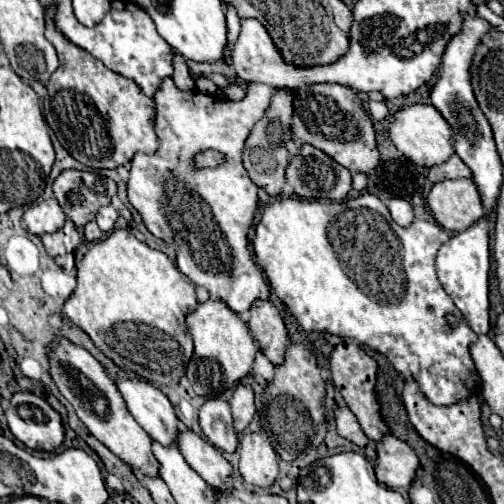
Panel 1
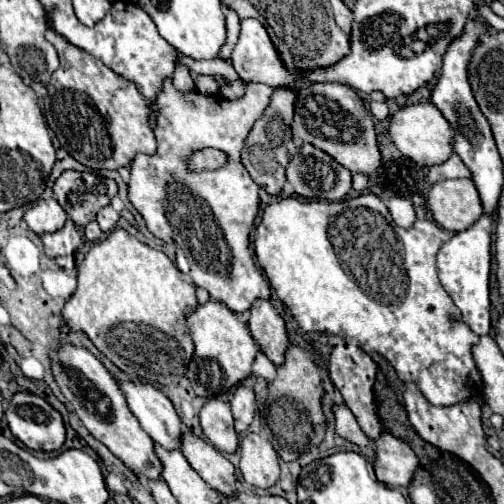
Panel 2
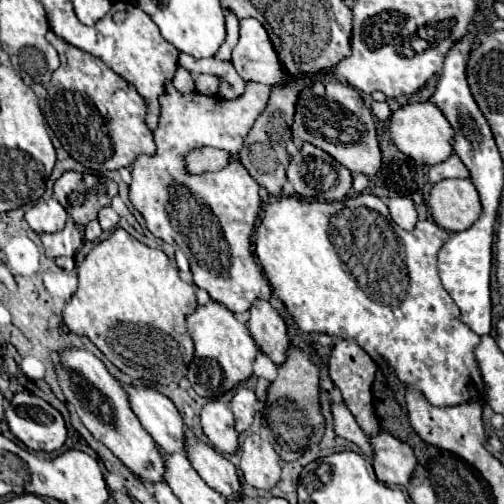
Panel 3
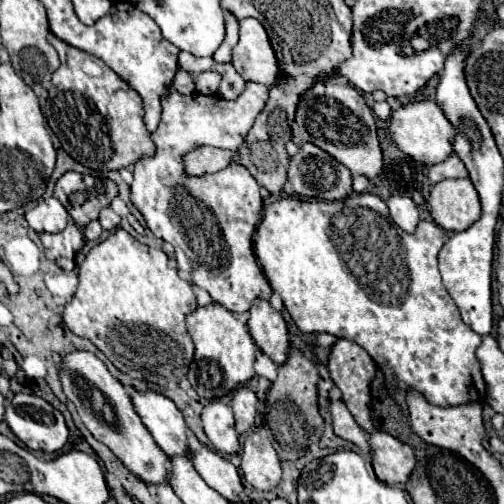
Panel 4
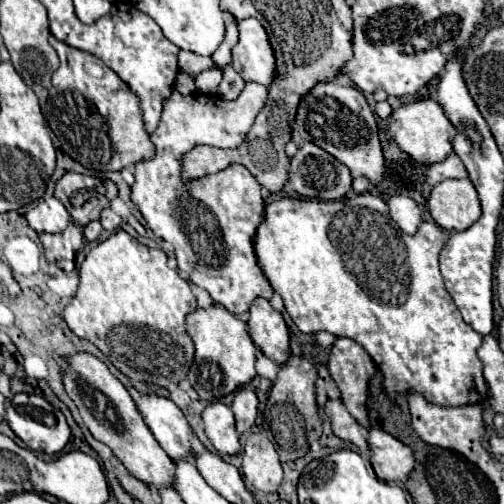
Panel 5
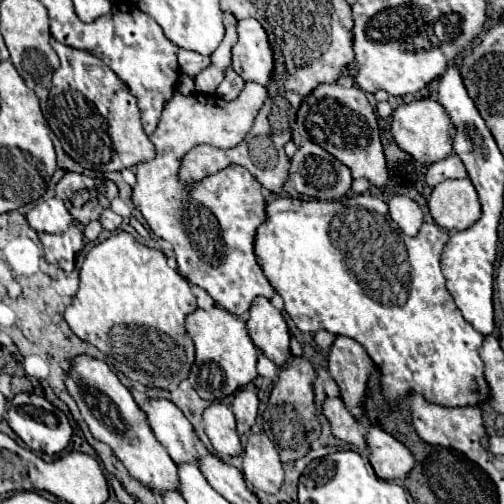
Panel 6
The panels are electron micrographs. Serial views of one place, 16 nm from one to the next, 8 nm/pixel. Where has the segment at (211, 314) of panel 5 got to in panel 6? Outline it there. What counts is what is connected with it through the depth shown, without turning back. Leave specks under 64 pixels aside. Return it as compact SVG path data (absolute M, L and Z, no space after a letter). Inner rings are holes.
M214 306L210 310L196 310L186 318L186 332L196 344L196 360L190 370L190 384L204 400L222 400L242 386L256 380L256 360L258 360L258 348L252 344L246 322L230 314L228 310Z

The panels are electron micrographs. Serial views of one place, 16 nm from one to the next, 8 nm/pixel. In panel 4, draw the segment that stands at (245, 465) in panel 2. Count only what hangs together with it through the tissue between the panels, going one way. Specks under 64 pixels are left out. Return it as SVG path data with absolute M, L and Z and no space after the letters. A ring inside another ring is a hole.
M250 434L242 448L242 476L256 490L272 492L282 480L282 466L272 442L260 434Z

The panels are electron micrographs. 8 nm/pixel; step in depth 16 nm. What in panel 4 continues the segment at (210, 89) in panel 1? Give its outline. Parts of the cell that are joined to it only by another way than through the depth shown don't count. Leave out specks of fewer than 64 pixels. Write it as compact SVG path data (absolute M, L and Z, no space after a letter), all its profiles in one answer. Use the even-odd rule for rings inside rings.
M210 70L210 72L202 72L202 74L194 76L196 90L198 90L200 94L216 94L220 80L222 80L220 72L214 72L214 70Z

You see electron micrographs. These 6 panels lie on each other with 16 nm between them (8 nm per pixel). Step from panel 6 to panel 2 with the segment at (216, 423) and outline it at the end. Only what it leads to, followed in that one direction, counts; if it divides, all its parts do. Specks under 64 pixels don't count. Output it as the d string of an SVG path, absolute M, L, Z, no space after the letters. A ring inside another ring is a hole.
M208 400L200 410L200 424L206 438L218 452L238 450L238 434L234 430L232 410L226 402Z

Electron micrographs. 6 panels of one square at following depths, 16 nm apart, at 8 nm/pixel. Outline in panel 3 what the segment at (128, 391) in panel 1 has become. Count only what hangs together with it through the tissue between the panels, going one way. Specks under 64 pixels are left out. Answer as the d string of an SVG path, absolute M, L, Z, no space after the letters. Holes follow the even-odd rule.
M124 386L124 390L128 392L134 414L156 444L160 444L164 452L184 454L184 436L188 436L188 428L174 402L152 388Z

